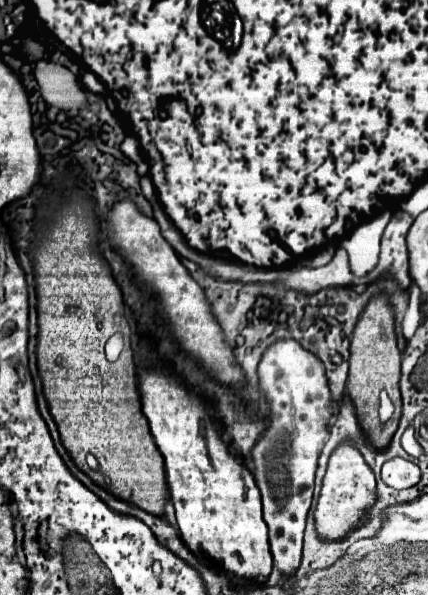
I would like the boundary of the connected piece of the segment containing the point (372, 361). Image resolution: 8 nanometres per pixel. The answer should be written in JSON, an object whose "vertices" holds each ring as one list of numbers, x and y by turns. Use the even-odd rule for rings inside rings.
{"vertices":[[386,292,376,294,370,298,366,304,364,312,360,314,360,320,352,332,350,338,350,372,348,372,348,384,346,390,350,392,350,398,354,400,358,418,362,420,364,432,370,438,370,442,376,448,384,448,386,442,390,442,392,434,398,428,400,420,400,390,398,390,398,380,400,380,400,350,398,350,398,340,396,340,396,328,394,328,394,308,390,304,390,296],[386,388,392,404,394,404,394,414,388,422,382,422,378,418,378,408,380,408,380,392]]}

